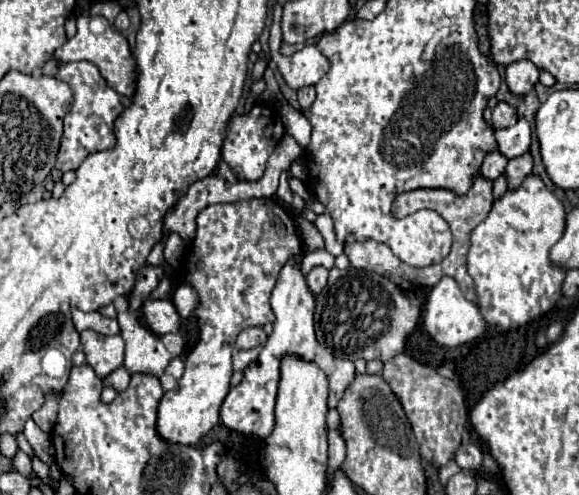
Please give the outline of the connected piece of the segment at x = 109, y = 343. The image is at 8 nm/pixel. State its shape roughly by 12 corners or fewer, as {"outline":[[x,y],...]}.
{"outline":[[81,334],[87,364],[99,378],[123,364],[123,338]]}

